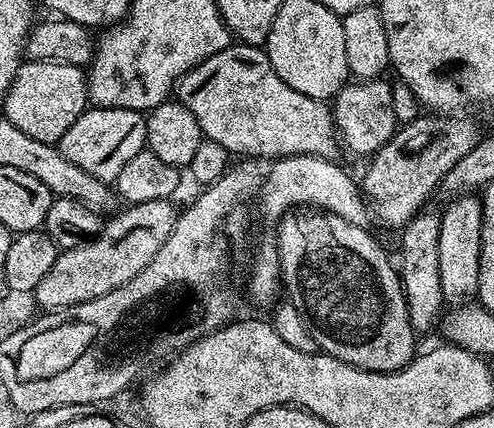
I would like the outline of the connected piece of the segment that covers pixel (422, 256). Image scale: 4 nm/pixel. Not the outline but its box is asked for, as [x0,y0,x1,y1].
[399,209,443,332]

